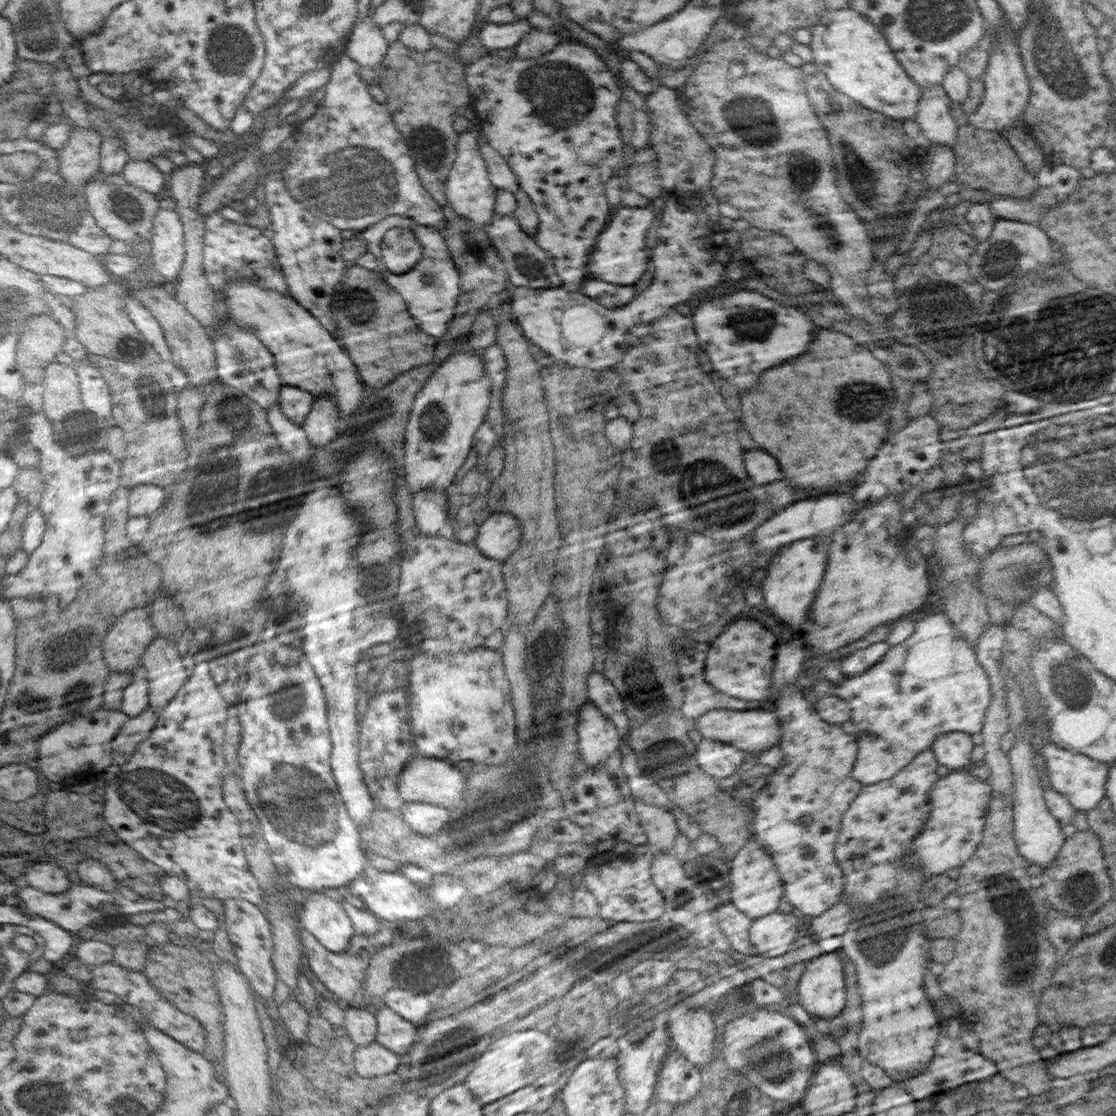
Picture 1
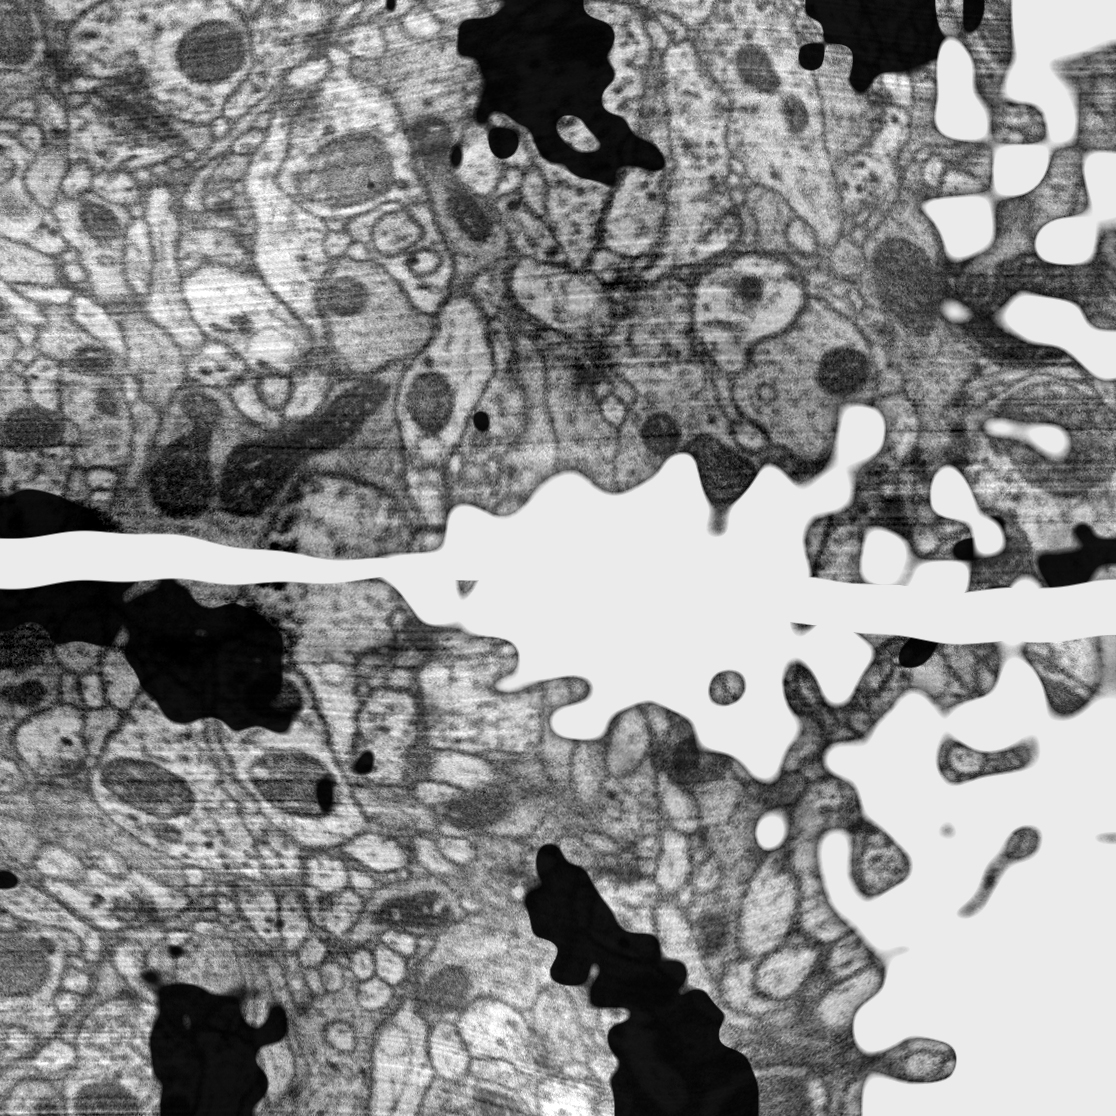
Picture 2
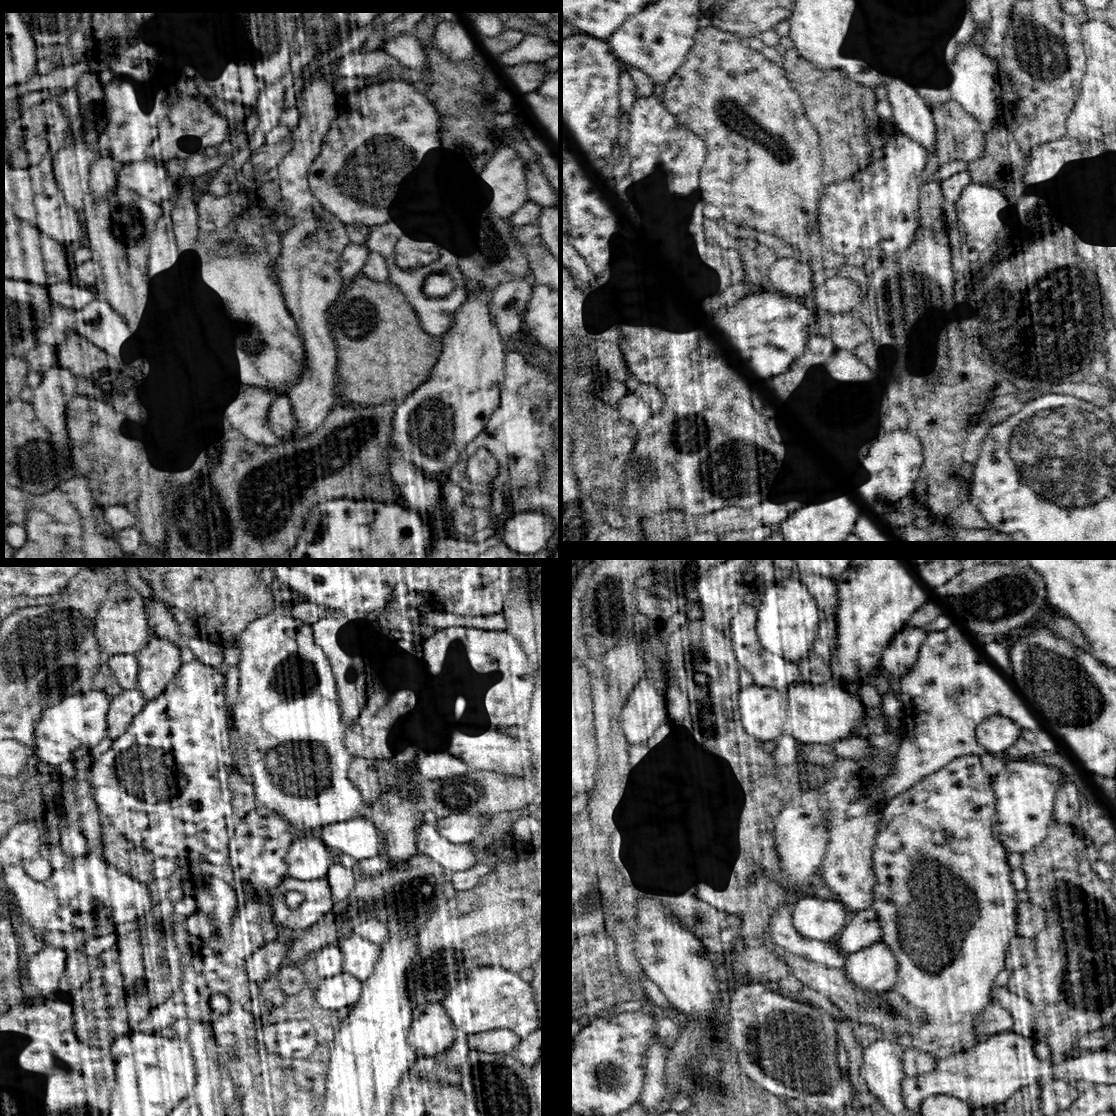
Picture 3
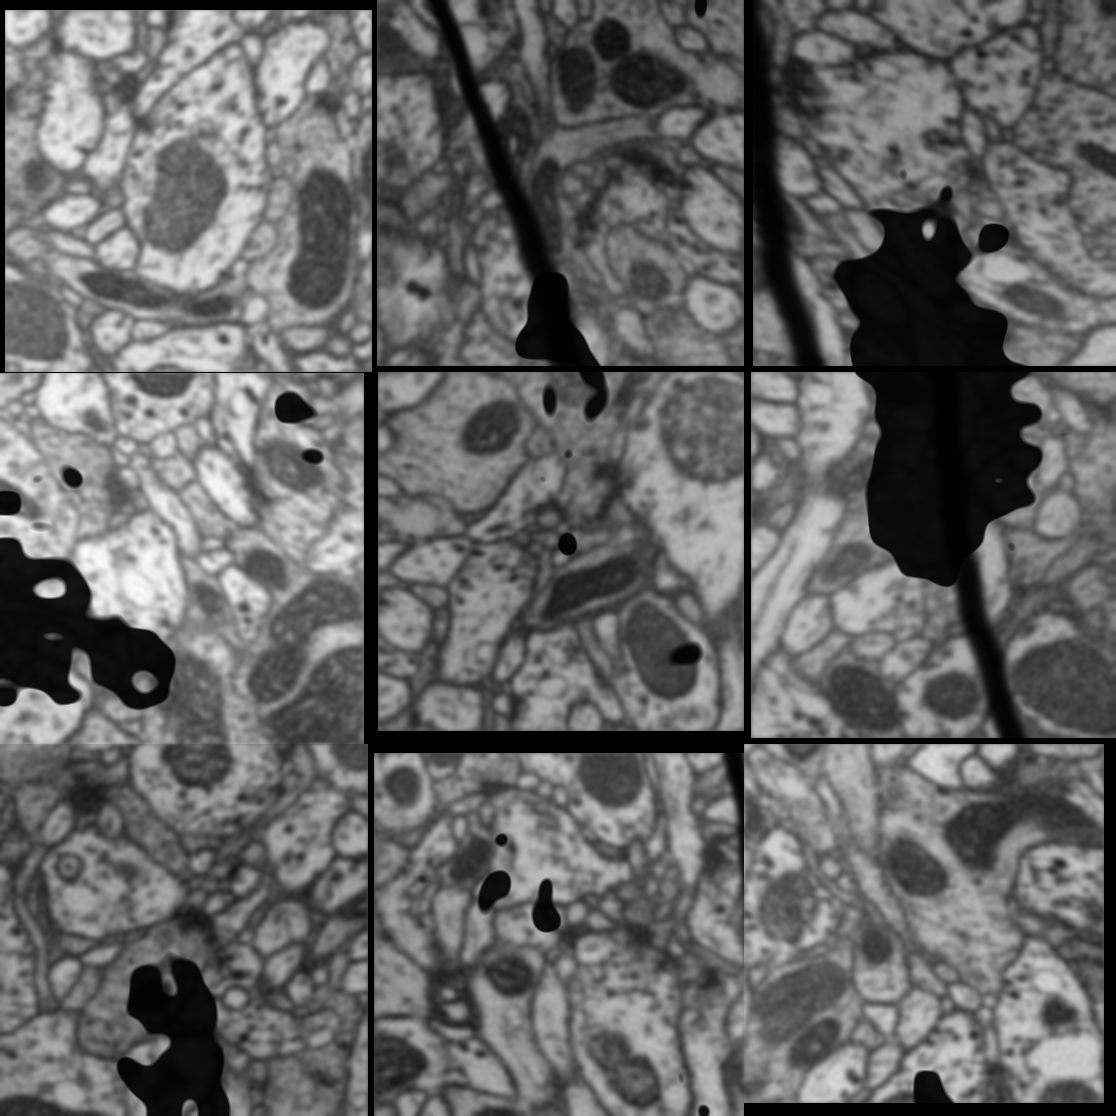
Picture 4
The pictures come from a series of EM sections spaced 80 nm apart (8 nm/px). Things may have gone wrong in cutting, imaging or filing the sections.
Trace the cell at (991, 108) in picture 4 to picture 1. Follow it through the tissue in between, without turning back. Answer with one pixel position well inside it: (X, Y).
(671, 44)

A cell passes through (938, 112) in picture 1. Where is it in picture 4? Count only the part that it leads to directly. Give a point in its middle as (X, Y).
(166, 502)

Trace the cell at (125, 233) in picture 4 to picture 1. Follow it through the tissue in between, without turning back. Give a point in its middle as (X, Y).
(822, 989)

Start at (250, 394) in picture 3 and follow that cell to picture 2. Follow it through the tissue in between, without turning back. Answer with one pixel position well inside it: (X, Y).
(245, 393)

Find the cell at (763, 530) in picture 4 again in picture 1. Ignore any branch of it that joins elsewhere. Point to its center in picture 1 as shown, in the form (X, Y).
(395, 1033)

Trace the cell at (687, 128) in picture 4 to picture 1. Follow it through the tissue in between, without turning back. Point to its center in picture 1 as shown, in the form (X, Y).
(823, 517)

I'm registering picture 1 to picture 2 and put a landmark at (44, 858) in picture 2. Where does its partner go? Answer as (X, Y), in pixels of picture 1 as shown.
(29, 863)

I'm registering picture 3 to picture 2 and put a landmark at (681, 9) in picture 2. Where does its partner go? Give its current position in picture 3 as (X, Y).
(651, 56)

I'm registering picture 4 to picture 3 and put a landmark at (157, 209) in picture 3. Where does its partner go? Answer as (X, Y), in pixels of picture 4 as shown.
(541, 951)

